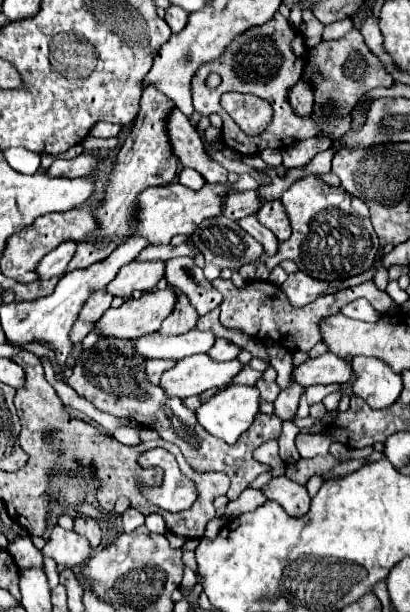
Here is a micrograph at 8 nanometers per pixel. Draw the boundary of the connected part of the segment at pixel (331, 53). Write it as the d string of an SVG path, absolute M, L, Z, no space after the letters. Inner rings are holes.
M355 27L341 39L317 43L315 47L309 49L309 53L311 53L309 63L319 67L319 75L313 75L313 73L307 75L315 87L315 103L321 101L321 97L333 97L333 101L337 101L337 105L341 105L341 109L351 111L363 93L367 93L375 87L393 85L393 77L389 77L389 73L385 73L385 67L377 61L377 57L373 57L373 53L369 53L361 33ZM353 59L355 59L355 67L351 67Z

